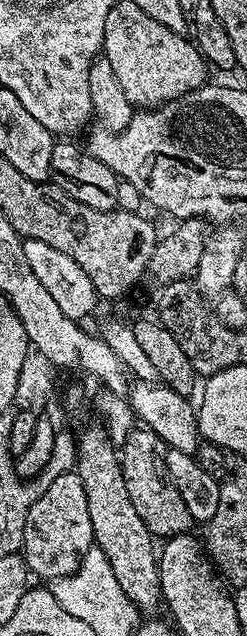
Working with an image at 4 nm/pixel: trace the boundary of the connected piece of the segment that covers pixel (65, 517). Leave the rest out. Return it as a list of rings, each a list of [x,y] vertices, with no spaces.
[[[77,470],[60,474],[47,490],[36,500],[36,505],[28,509],[24,521],[24,541],[21,556],[26,560],[26,569],[31,576],[39,575],[42,581],[53,581],[60,577],[68,577],[80,565],[82,553],[95,546],[92,533],[92,517],[88,517],[88,497],[84,497],[84,485],[80,481]]]

